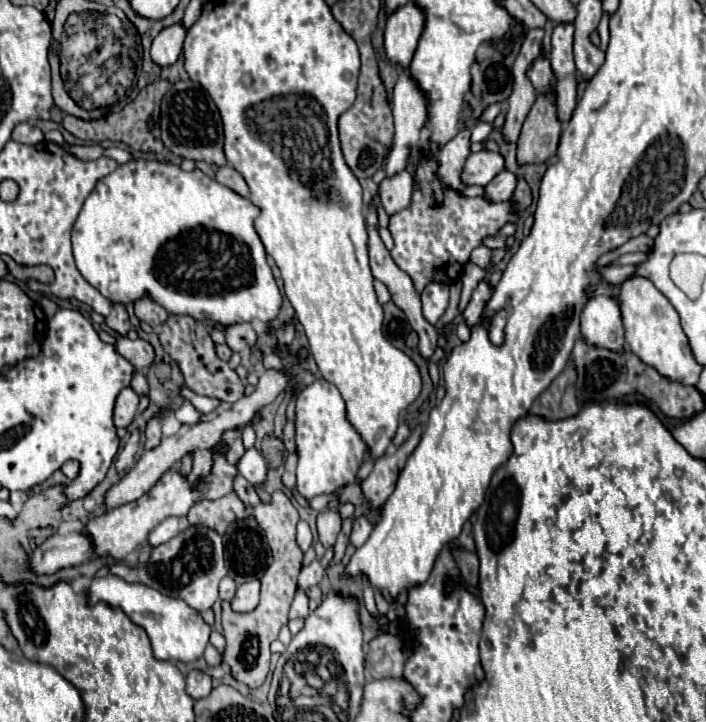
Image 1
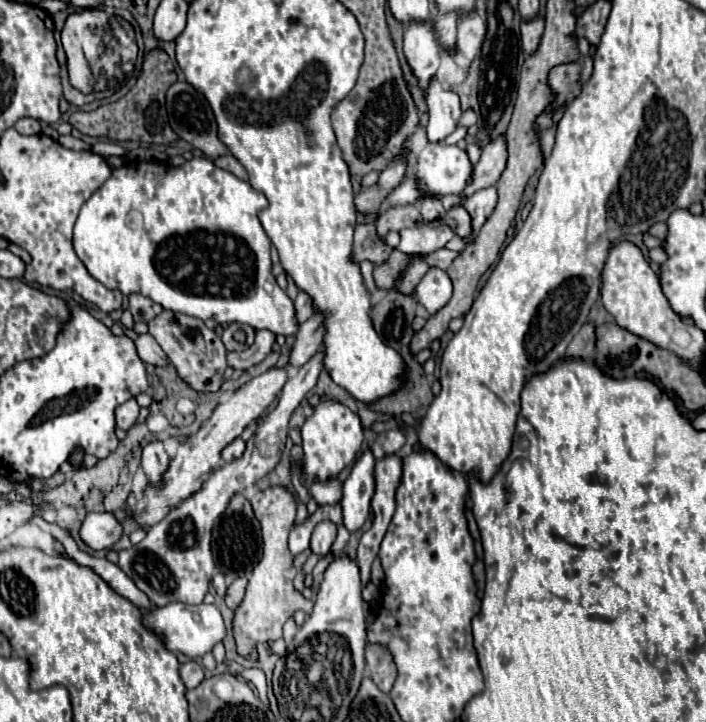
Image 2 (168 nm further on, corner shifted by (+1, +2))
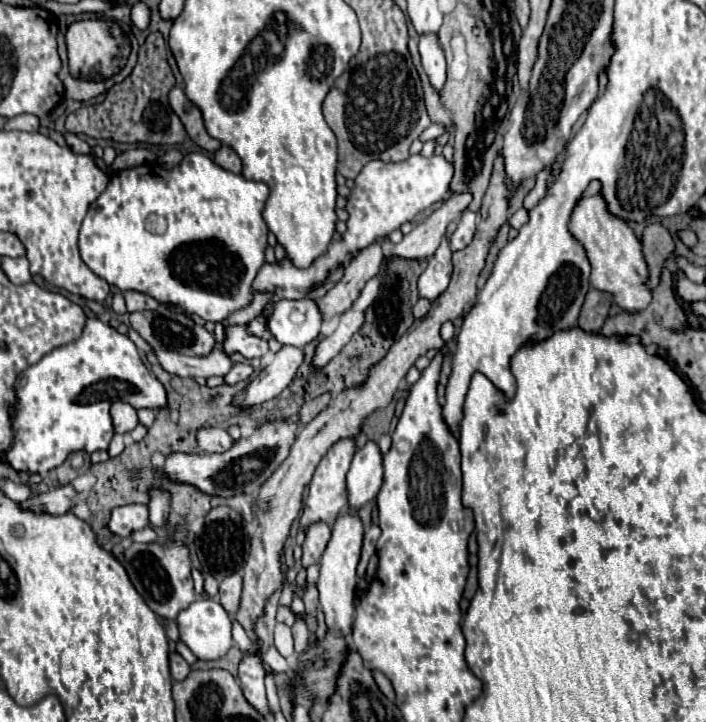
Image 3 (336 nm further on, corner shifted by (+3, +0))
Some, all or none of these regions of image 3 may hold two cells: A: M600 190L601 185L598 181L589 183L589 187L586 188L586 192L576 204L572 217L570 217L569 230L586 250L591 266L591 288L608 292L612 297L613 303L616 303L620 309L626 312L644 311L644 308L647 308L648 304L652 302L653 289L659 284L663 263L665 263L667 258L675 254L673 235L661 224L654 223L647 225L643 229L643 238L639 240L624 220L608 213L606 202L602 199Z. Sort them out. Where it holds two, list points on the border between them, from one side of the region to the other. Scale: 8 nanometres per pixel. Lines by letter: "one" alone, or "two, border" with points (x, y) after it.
A: two, border (641, 240), (640, 245), (644, 262), (648, 269), (647, 284), (652, 290)

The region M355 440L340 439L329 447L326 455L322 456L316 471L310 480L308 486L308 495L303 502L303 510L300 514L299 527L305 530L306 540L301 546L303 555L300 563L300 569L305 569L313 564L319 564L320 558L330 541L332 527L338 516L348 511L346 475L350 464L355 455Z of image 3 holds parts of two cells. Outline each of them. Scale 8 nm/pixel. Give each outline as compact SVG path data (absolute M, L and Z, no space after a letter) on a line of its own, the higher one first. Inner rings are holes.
M340 439L329 447L326 455L322 456L316 471L308 486L308 495L303 502L303 510L300 514L299 527L308 530L308 526L316 522L324 522L333 527L334 522L344 512L348 511L346 475L355 455L355 440Z
M324 522L312 523L305 530L306 540L301 546L303 555L300 563L300 569L305 569L313 564L319 564L320 558L324 554L324 550L330 541L332 535L332 527Z

